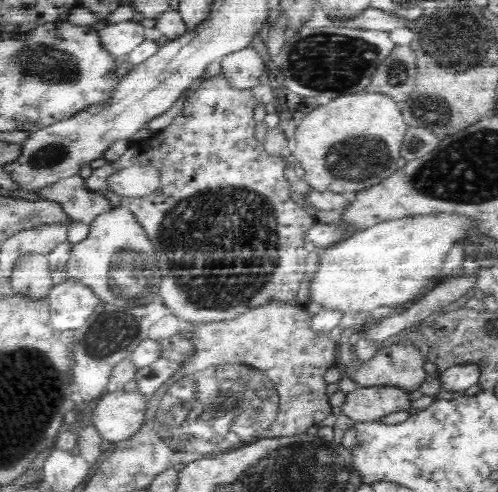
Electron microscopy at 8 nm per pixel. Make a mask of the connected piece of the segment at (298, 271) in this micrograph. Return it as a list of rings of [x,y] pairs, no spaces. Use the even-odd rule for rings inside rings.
[[[222,73],[199,80],[194,85],[195,91],[183,102],[183,108],[179,113],[179,117],[173,120],[170,128],[166,128],[164,132],[158,132],[156,136],[151,136],[142,142],[131,142],[128,149],[117,160],[110,161],[104,166],[92,170],[91,175],[87,178],[88,190],[96,192],[96,190],[103,194],[106,199],[114,206],[125,205],[130,212],[134,213],[137,221],[145,228],[148,238],[154,245],[156,254],[158,254],[158,266],[162,272],[160,278],[160,292],[159,295],[168,308],[172,308],[176,317],[179,317],[182,323],[194,325],[209,324],[210,320],[230,320],[230,316],[243,316],[248,313],[250,308],[256,308],[258,304],[266,304],[266,300],[296,300],[296,292],[302,280],[306,278],[306,260],[307,252],[304,250],[304,234],[306,230],[310,230],[316,223],[315,216],[307,209],[304,209],[294,203],[290,199],[292,196],[292,185],[284,176],[284,167],[287,161],[283,156],[270,156],[264,152],[264,146],[256,142],[254,138],[254,128],[257,123],[254,120],[254,108],[256,108],[255,98],[252,96],[250,88],[234,88],[229,83],[228,77]],[[135,163],[138,166],[151,166],[156,168],[160,175],[160,186],[150,194],[143,197],[129,197],[120,196],[112,192],[106,187],[106,180],[108,176],[128,168]]]

